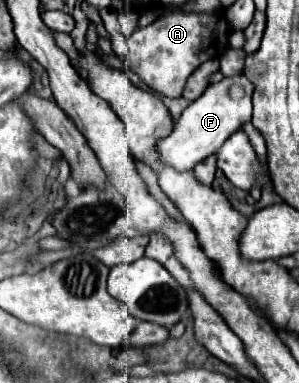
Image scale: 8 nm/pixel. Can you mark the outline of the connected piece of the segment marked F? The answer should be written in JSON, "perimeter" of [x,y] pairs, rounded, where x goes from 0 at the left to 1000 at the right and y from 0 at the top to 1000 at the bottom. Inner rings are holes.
{"perimeter":[[[796,193],[783,204],[749,204],[729,219],[702,219],[682,235],[682,245],[662,261],[649,261],[609,292],[609,303],[582,319],[575,345],[555,360],[535,360],[522,371],[528,413],[542,413],[542,423],[575,433],[582,444],[609,449],[609,444],[642,444],[662,423],[709,407],[763,355],[776,355],[789,339],[803,339],[803,329],[816,319],[829,319],[843,308],[843,235],[849,235],[849,225],[809,193]],[[783,225],[803,225],[816,235],[809,256],[783,256],[769,245],[769,230],[783,230]]]}

